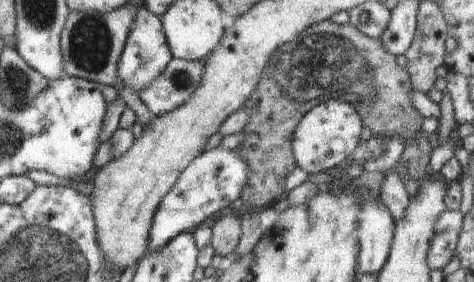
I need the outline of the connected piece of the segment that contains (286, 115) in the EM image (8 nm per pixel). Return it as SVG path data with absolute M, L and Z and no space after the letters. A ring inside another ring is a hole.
M330 19L310 25L293 41L278 46L269 56L266 66L258 79L258 84L244 101L241 108L248 111L248 122L243 132L245 139L235 148L235 153L246 161L248 170L246 182L240 191L239 198L247 206L246 212L272 206L283 196L283 188L287 176L297 166L293 157L293 132L311 108L330 99L348 101L355 106L361 116L363 126L372 131L373 136L400 135L408 140L413 134L421 130L424 117L417 107L412 104L409 92L412 90L411 80L407 70L396 63L396 57L390 54L380 39L371 39L360 34L349 22L339 25ZM370 50L370 64L364 52Z

